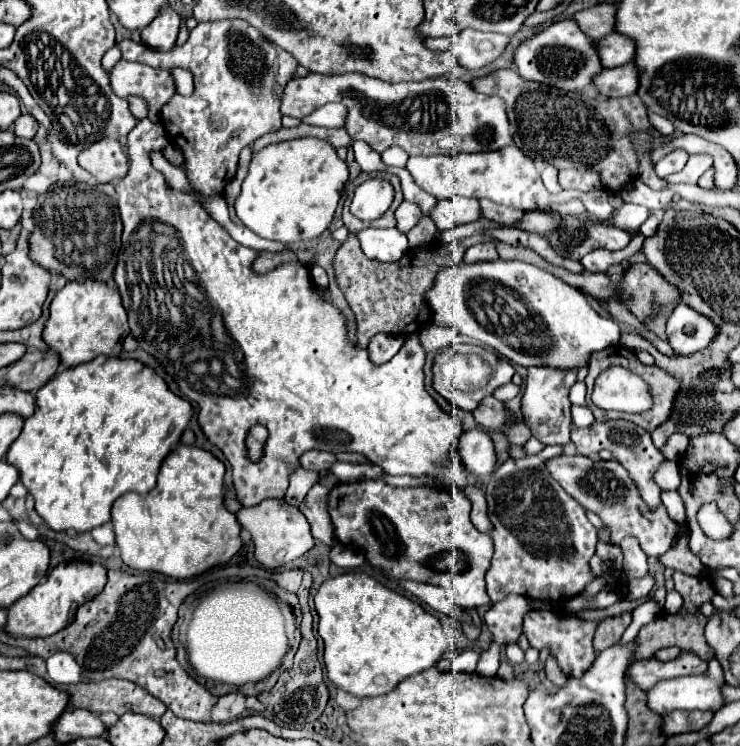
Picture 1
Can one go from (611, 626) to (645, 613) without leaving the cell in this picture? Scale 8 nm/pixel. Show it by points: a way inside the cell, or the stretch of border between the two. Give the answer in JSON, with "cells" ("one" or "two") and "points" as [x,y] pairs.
{"cells":"two","points":[[617,644],[617,642],[621,639],[621,636],[624,634],[624,632],[632,622],[633,611]]}

